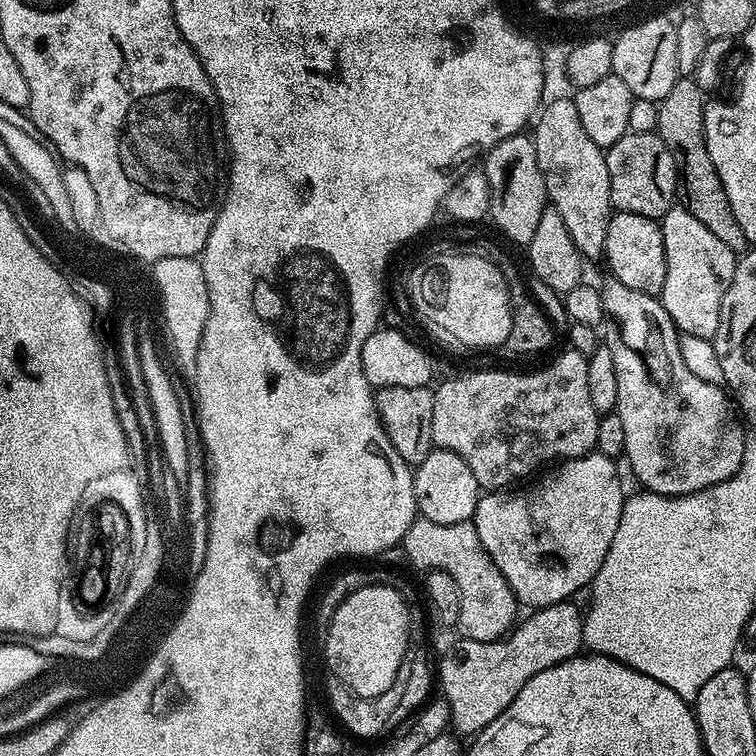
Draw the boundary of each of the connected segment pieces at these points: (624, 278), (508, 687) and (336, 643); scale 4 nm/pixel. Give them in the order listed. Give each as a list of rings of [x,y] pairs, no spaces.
[[[616,212],[606,230],[603,259],[608,260],[611,279],[642,294],[659,297],[666,282],[666,246],[657,221],[642,214]]]
[[[565,602],[563,604],[551,604],[545,608],[538,608],[527,613],[529,616],[519,621],[511,629],[511,632],[505,638],[499,640],[491,640],[483,644],[477,640],[466,640],[463,638],[456,638],[456,641],[449,646],[444,652],[444,657],[440,660],[440,676],[438,672],[438,684],[440,680],[440,688],[442,691],[442,698],[448,704],[448,709],[452,715],[450,721],[453,729],[457,728],[462,735],[468,736],[467,738],[475,737],[477,732],[480,732],[487,724],[494,722],[494,718],[498,718],[504,713],[510,706],[510,702],[514,702],[514,698],[518,694],[518,690],[522,690],[522,686],[526,686],[526,682],[530,682],[530,678],[534,678],[534,674],[542,674],[542,670],[546,670],[550,666],[558,666],[562,662],[572,659],[573,656],[577,655],[584,648],[584,618],[581,609],[577,607],[575,603]]]
[[[391,583],[371,584],[354,590],[334,610],[328,633],[323,637],[327,671],[337,676],[362,700],[372,700],[389,690],[408,650],[408,600]]]

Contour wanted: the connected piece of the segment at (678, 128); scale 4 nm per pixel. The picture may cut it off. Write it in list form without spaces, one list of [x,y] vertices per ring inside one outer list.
[[[677,78],[670,94],[666,94],[666,98],[658,103],[660,109],[656,132],[676,163],[676,194],[679,203],[687,212],[694,214],[694,218],[698,218],[698,222],[702,222],[710,234],[716,235],[725,246],[730,246],[732,252],[743,254],[749,251],[746,234],[742,234],[742,226],[738,226],[734,210],[730,210],[730,198],[726,198],[722,178],[718,178],[718,170],[714,170],[714,162],[710,162],[710,150],[706,150],[706,93],[696,85],[695,79]]]

